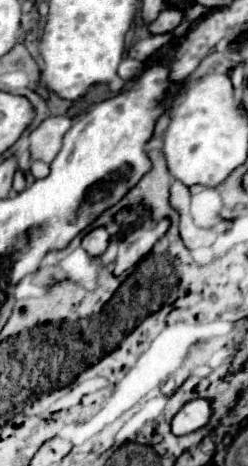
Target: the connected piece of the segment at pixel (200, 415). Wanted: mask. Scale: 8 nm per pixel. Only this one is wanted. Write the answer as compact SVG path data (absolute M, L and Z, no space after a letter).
M194 399L182 405L182 409L172 417L170 429L174 435L186 435L204 427L210 419L210 403L206 399Z

